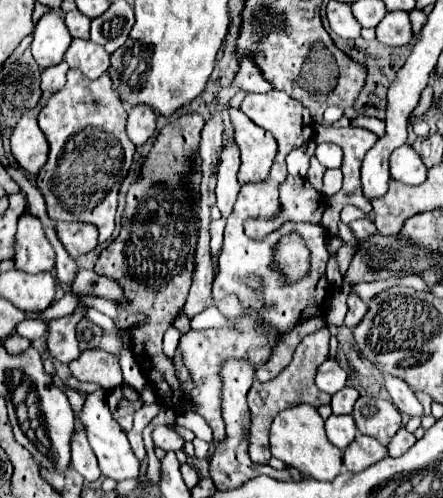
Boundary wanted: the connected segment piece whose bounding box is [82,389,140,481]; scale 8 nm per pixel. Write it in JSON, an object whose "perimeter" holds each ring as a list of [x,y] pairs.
{"perimeter":[[[102,389],[90,393],[86,397],[84,409],[82,409],[82,427],[88,433],[88,441],[98,457],[100,469],[104,477],[110,477],[114,481],[124,481],[124,479],[138,479],[140,475],[140,461],[136,459],[136,455],[130,449],[130,443],[126,439],[126,433],[120,429],[120,425],[112,419],[108,403],[106,403],[106,395]]]}

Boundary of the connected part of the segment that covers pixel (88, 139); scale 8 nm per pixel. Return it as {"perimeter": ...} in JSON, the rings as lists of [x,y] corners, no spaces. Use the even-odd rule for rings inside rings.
{"perimeter":[[[78,69],[68,71],[66,85],[54,93],[44,109],[38,115],[40,129],[44,131],[50,143],[50,157],[46,165],[38,171],[38,189],[42,191],[48,207],[48,217],[52,221],[84,221],[92,223],[100,231],[100,243],[106,241],[114,231],[114,217],[116,217],[116,199],[120,183],[124,181],[136,145],[126,135],[126,109],[118,99],[112,79],[108,73],[100,75],[96,81],[84,77]]]}

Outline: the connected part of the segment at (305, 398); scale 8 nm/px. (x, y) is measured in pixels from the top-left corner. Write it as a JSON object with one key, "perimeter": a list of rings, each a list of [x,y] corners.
{"perimeter":[[[322,327],[320,331],[308,335],[302,339],[302,343],[298,345],[296,353],[294,353],[294,359],[292,363],[272,381],[268,383],[260,383],[260,381],[254,381],[252,389],[248,391],[248,405],[250,405],[250,413],[252,413],[252,427],[250,427],[250,459],[254,463],[260,463],[260,465],[266,465],[270,461],[270,425],[272,425],[272,419],[292,407],[292,405],[300,405],[300,403],[308,403],[312,407],[320,407],[320,405],[328,405],[330,403],[330,395],[320,391],[314,383],[314,375],[316,375],[316,369],[318,365],[328,357],[328,341],[330,341],[330,331],[328,327]]]}

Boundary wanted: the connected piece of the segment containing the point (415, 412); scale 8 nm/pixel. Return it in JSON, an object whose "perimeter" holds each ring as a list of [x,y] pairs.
{"perimeter":[[[386,375],[384,385],[386,385],[386,389],[388,389],[390,397],[392,397],[392,403],[396,405],[396,409],[402,415],[408,415],[408,417],[422,417],[424,415],[418,397],[414,395],[414,391],[402,379]]]}

